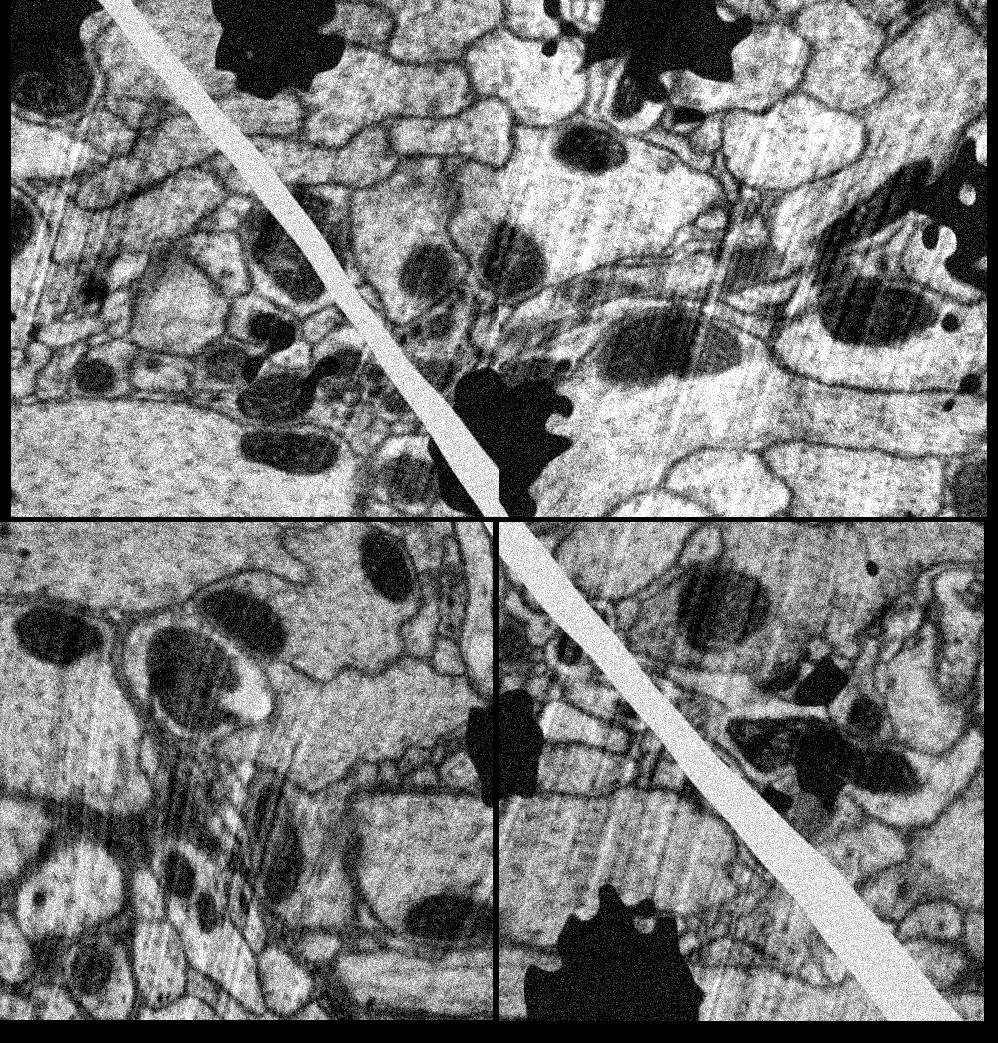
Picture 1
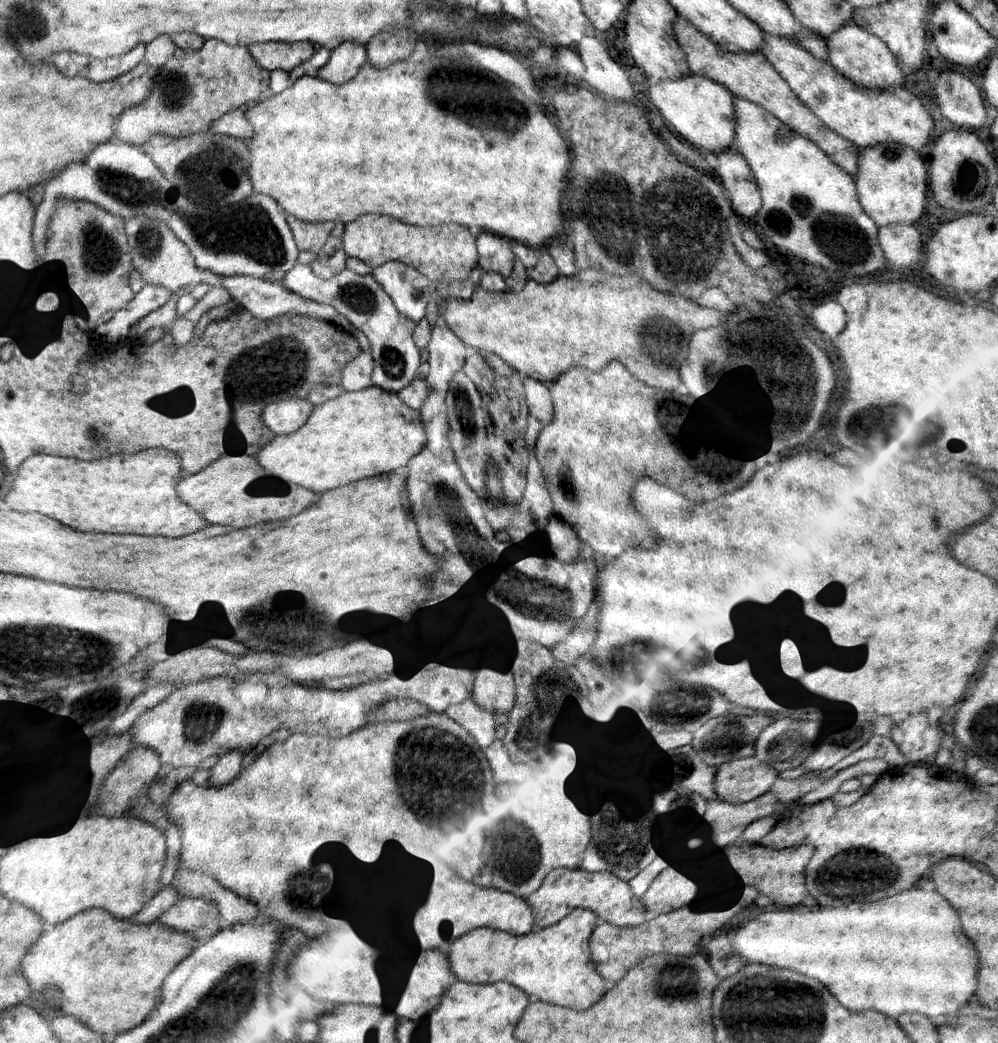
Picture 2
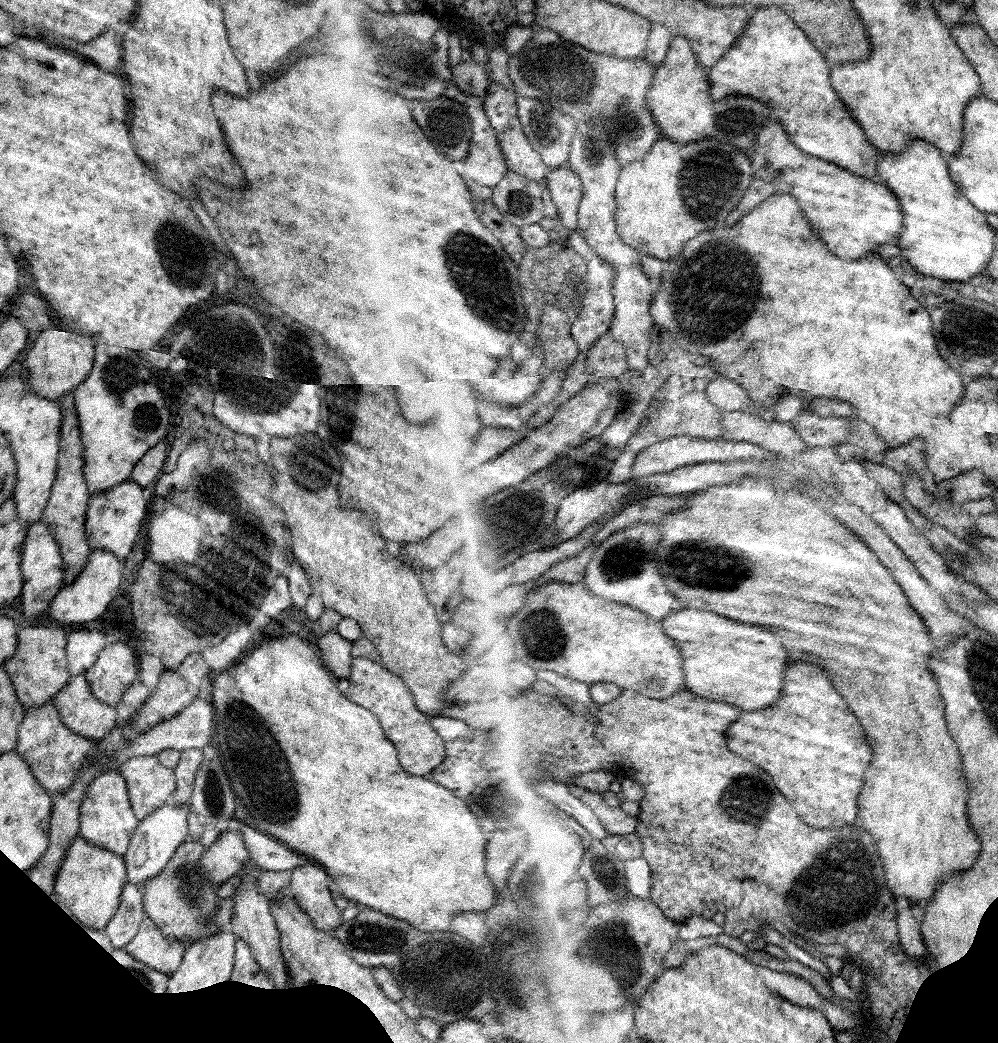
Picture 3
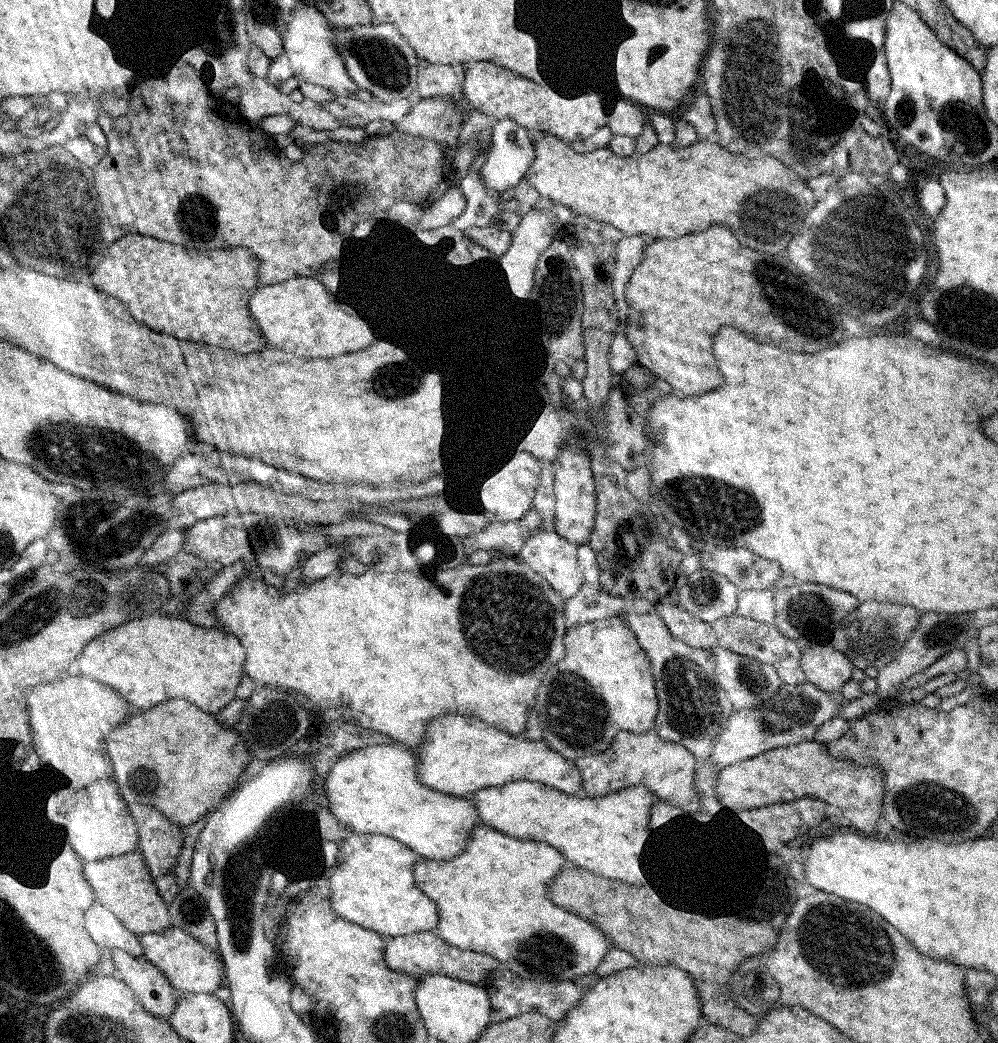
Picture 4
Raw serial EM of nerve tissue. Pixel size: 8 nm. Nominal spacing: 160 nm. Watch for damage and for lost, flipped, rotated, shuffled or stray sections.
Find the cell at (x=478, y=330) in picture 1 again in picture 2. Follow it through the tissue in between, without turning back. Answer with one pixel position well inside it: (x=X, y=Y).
(x=494, y=690)

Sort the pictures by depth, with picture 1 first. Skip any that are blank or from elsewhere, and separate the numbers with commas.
1, 2, 4, 3

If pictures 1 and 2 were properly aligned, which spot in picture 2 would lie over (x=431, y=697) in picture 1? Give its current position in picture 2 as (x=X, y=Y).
(x=535, y=342)

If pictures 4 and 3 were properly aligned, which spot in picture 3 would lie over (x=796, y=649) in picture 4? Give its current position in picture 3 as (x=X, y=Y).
(x=485, y=107)

